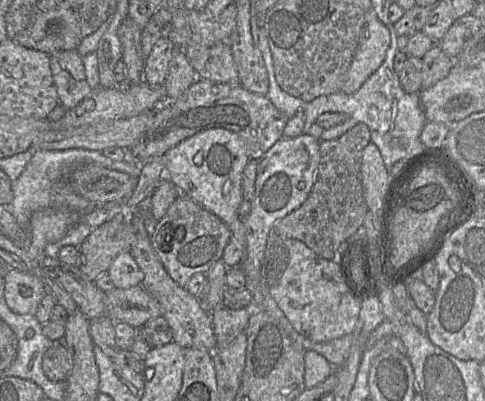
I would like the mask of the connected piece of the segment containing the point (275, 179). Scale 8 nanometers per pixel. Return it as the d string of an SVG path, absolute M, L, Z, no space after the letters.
M302 133L297 137L282 137L262 157L258 159L257 177L255 181L255 195L251 201L251 210L246 218L242 219L246 230L246 247L242 251L242 260L239 268L246 277L245 287L250 293L260 290L263 296L262 309L277 320L286 317L279 309L261 278L261 263L264 256L268 236L275 223L286 215L299 208L309 196L317 179L317 170L320 162L320 140L310 134Z

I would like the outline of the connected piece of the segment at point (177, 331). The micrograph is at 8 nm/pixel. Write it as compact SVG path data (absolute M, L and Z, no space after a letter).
M150 199L143 200L133 215L134 242L129 251L144 274L141 286L159 302L162 316L172 330L173 341L182 348L198 348L213 352L217 347L217 340L212 327L211 315L195 295L190 294L186 288L179 286L170 277L153 249L151 234L153 234L156 223L152 217Z

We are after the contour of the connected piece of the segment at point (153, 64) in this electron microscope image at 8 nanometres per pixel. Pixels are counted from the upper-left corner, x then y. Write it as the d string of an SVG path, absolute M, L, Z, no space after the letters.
M163 35L156 42L145 58L143 81L152 87L163 86L176 47L168 35Z

